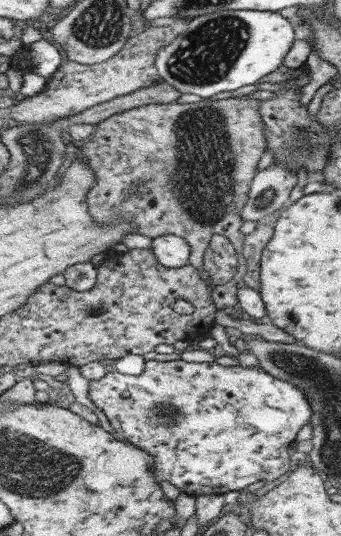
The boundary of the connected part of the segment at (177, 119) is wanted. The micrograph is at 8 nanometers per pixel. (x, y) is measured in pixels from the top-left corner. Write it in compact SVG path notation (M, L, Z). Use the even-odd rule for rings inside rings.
M246 94L219 101L143 105L101 121L92 134L92 140L81 150L84 159L96 167L96 175L100 179L96 189L92 189L88 195L88 203L92 205L91 214L96 223L111 225L119 221L120 217L125 217L137 225L139 233L146 237L160 237L165 233L183 236L188 243L192 243L192 265L196 267L205 265L207 249L216 234L231 238L241 265L232 282L217 287L217 290L222 291L222 295L218 295L218 305L222 309L238 309L238 283L244 283L247 275L247 259L243 254L247 235L240 231L240 227L245 221L243 209L249 200L258 163L268 147L261 102ZM134 183L138 183L140 189L128 197L128 191Z

